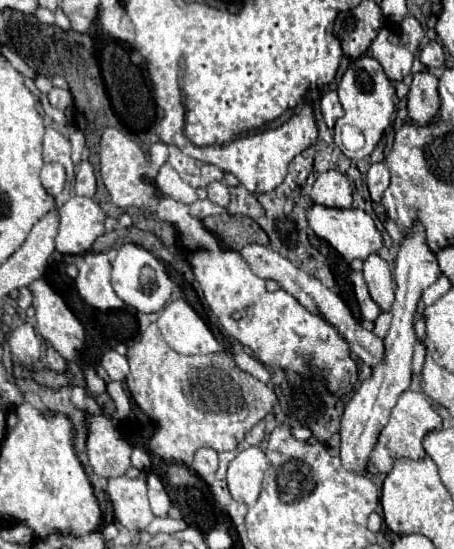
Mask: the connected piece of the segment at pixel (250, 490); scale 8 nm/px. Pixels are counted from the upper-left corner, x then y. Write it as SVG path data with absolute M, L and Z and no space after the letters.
M250 446L228 464L228 488L234 500L252 506L260 494L264 474L268 470L268 458L258 446Z

